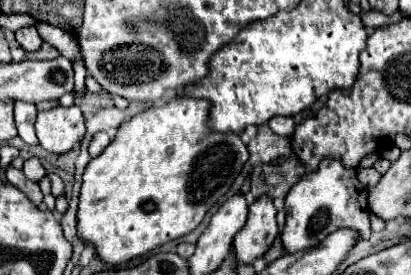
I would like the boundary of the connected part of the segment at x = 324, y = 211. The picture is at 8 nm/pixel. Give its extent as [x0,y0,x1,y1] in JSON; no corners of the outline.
[282,158,370,254]

